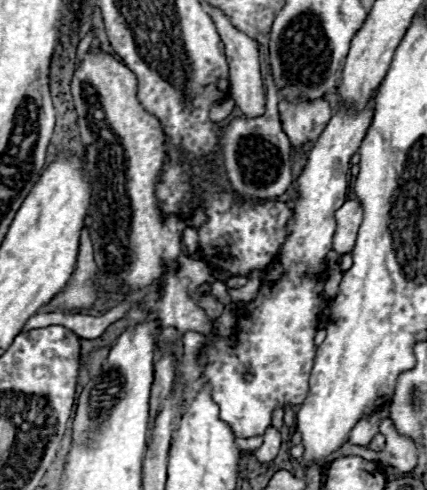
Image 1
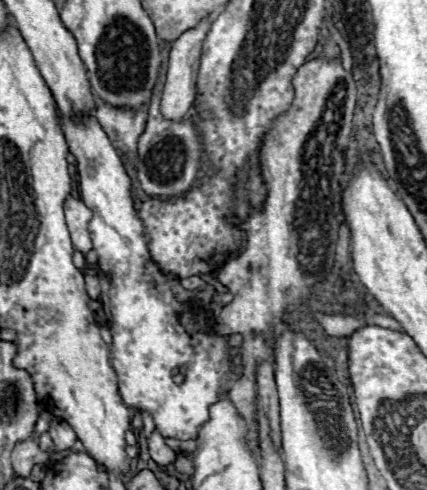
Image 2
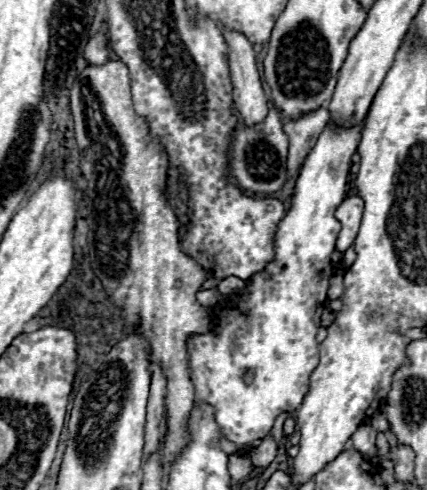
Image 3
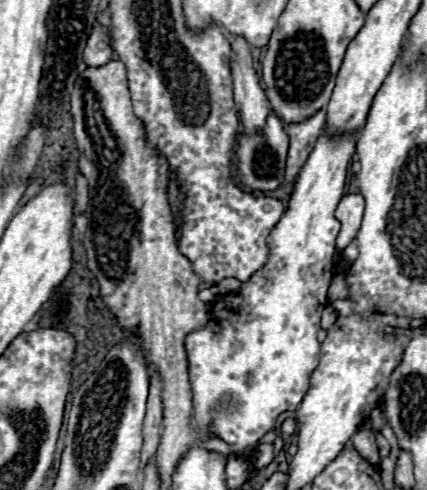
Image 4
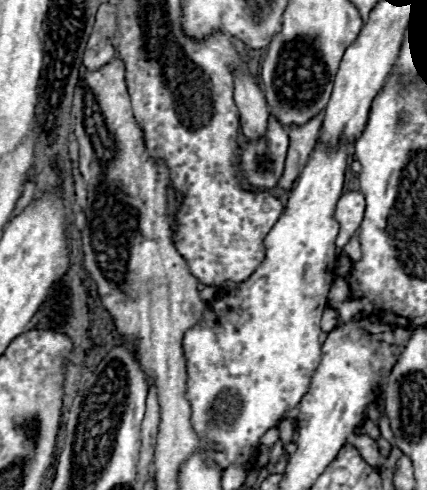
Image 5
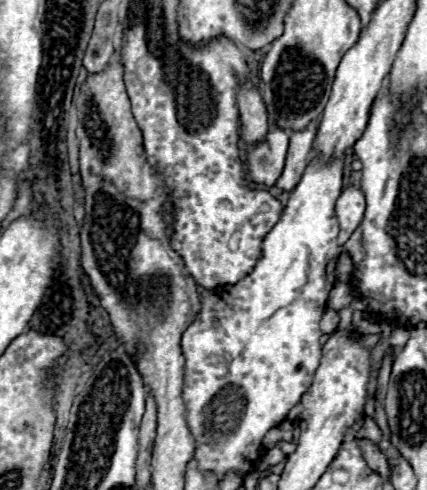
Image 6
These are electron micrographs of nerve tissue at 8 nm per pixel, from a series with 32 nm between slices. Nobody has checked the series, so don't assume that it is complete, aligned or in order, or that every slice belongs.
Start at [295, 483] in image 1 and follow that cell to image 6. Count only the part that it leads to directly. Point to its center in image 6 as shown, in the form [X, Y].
[268, 486]

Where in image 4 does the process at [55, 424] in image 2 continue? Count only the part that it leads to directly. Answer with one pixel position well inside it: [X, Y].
[364, 441]

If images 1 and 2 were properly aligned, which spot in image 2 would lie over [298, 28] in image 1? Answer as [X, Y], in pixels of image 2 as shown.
[128, 28]

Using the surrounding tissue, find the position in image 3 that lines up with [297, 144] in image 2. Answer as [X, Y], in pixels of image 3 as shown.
[129, 144]

